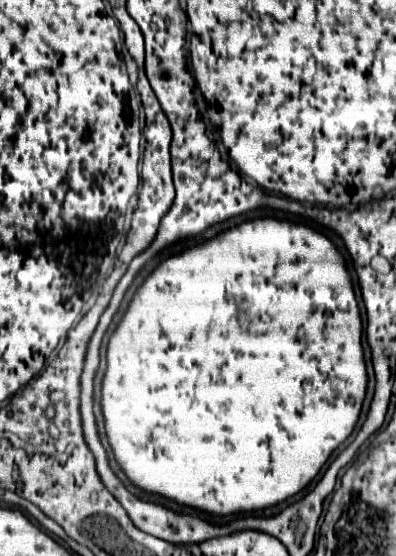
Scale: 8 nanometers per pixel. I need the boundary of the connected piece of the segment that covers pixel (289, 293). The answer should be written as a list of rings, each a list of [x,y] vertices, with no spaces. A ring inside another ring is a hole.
[[[261,218],[245,222],[239,228],[227,230],[195,248],[167,258],[137,290],[107,346],[107,372],[103,378],[101,408],[109,444],[119,466],[137,488],[217,516],[269,508],[297,494],[317,476],[331,452],[353,432],[357,424],[367,390],[361,330],[361,314],[343,256],[323,234],[309,226],[277,218]]]

